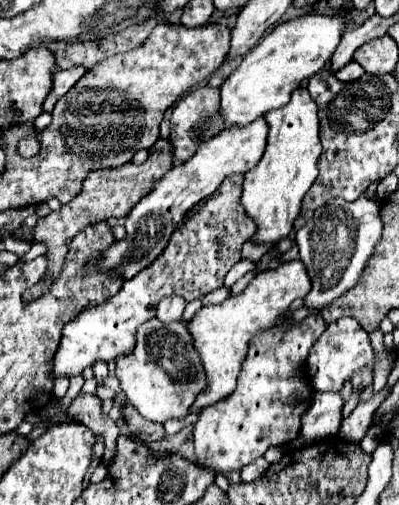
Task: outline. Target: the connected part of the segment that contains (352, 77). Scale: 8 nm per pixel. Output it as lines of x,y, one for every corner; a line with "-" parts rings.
347,63
343,69
339,69
337,73
335,73
335,77
339,79
339,81
345,81
345,83
351,83
351,81
357,81
361,75
365,73
365,69
359,65
359,63

